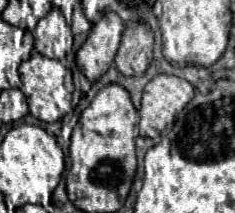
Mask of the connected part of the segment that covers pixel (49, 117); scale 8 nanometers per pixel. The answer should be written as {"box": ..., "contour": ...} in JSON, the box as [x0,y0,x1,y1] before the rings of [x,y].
{"box":[20,52,73,122],"contour":[[[32,52],[32,56],[28,60],[24,60],[20,64],[20,80],[22,86],[20,90],[26,94],[28,98],[28,106],[30,106],[30,114],[42,122],[56,122],[62,116],[72,111],[72,92],[68,84],[73,83],[72,71],[62,66],[58,60],[40,56],[38,52]]]}

